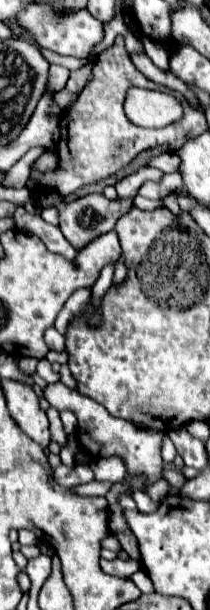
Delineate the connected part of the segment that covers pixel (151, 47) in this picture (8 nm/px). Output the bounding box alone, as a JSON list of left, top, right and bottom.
[142,37,168,71]

